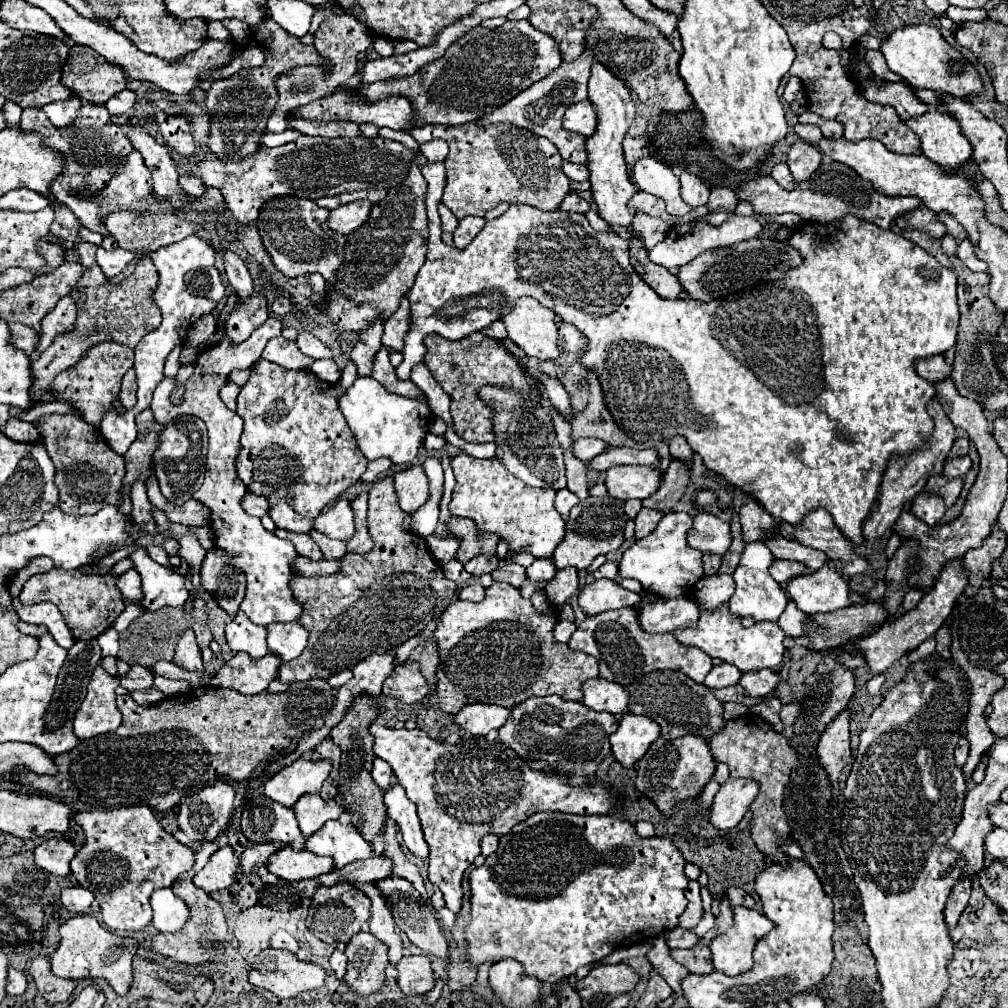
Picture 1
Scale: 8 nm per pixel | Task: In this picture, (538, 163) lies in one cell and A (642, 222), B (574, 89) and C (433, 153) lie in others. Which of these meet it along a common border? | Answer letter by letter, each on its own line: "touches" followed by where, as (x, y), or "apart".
A: apart
B: touches (525, 129)
C: touches (441, 139)

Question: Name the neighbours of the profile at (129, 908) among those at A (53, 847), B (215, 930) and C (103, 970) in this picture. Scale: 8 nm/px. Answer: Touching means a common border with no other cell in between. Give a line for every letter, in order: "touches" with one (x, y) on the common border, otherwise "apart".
A: touches (71, 861)
B: touches (187, 870)
C: touches (118, 932)

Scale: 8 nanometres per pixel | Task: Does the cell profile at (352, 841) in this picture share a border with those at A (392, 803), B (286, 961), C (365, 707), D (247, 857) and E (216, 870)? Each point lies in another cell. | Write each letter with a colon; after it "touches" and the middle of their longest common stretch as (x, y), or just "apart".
A: apart
B: apart
C: touches (361, 833)
D: apart
E: apart

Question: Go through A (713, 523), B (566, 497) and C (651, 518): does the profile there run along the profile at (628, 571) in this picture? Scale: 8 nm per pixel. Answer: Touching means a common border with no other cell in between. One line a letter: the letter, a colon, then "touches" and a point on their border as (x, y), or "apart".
A: touches (686, 538)
B: apart
C: touches (653, 530)

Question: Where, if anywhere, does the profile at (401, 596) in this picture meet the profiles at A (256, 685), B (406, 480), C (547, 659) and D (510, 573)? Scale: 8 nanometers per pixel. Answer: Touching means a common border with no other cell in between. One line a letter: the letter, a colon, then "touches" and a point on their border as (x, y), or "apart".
A: touches (279, 668)
B: touches (397, 498)
C: touches (445, 608)
D: apart

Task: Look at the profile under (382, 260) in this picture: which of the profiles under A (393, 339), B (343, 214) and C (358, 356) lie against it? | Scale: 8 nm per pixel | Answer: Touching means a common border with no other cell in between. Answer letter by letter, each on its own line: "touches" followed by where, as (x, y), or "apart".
A: touches (397, 308)
B: touches (362, 223)
C: touches (370, 323)

